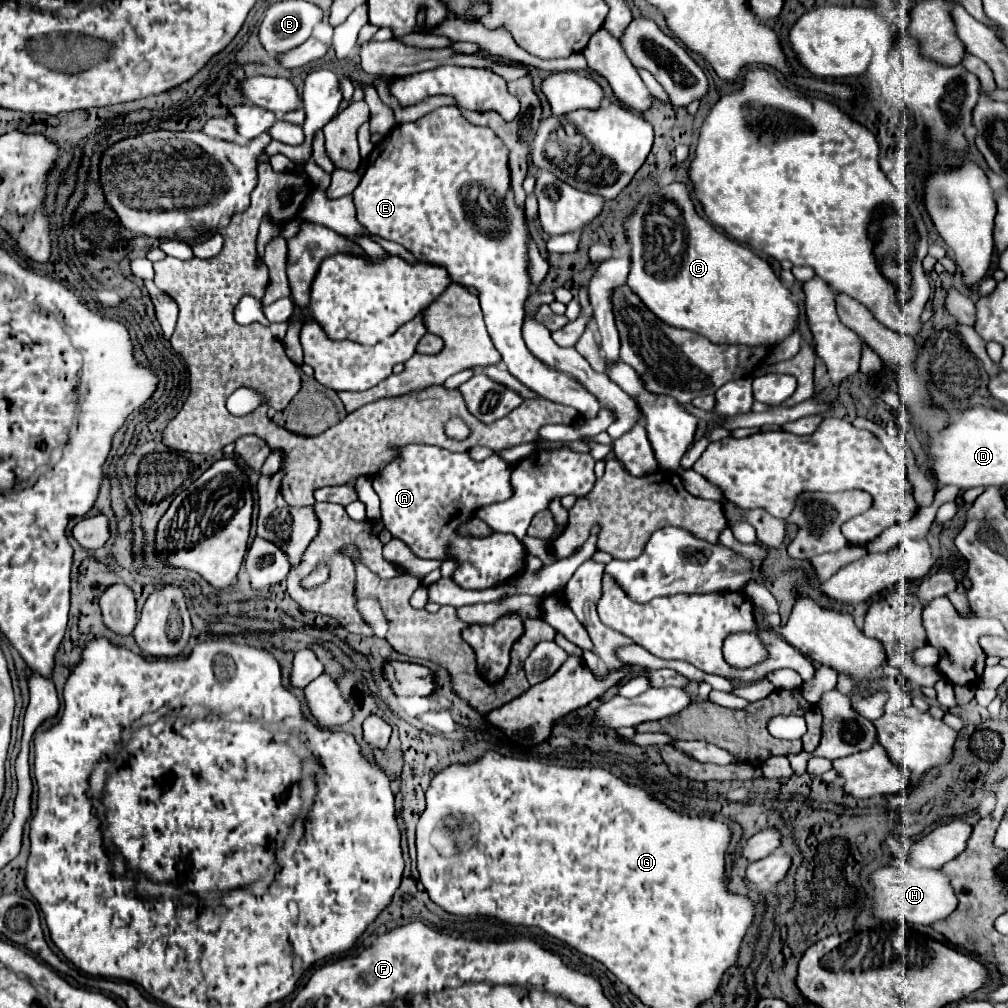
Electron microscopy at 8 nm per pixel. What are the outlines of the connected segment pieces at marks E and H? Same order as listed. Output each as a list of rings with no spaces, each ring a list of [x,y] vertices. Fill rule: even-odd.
[[[442,106],[416,122],[396,126],[378,146],[380,156],[364,170],[364,176],[354,190],[354,206],[358,222],[380,238],[402,244],[420,262],[446,268],[448,276],[458,284],[468,284],[480,290],[480,306],[484,312],[484,322],[492,344],[502,356],[508,372],[520,380],[526,388],[538,396],[576,408],[584,418],[596,416],[600,402],[592,396],[580,382],[572,376],[546,366],[542,360],[532,356],[522,340],[522,316],[524,300],[530,294],[530,274],[528,274],[528,240],[530,230],[526,224],[524,208],[516,206],[514,192],[510,188],[510,168],[508,168],[508,148],[490,130],[470,124],[456,106]],[[474,220],[486,220],[486,232],[480,232]]]
[[[902,862],[902,866],[886,866],[876,870],[872,874],[872,884],[878,888],[874,914],[882,920],[900,920],[899,922],[930,926],[934,922],[946,920],[958,908],[958,898],[954,894],[950,878],[940,870],[918,868],[910,862]]]

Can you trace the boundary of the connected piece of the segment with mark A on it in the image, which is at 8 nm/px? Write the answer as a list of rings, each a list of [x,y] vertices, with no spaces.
[[[422,444],[404,446],[400,452],[400,460],[394,460],[392,464],[388,464],[374,478],[374,490],[382,500],[382,524],[394,538],[400,538],[402,542],[406,542],[412,548],[412,552],[420,558],[460,560],[460,568],[452,576],[458,586],[466,590],[484,590],[488,586],[494,586],[500,580],[508,580],[524,572],[526,552],[524,552],[522,542],[512,534],[498,534],[498,532],[486,538],[458,536],[456,526],[470,520],[476,508],[484,504],[492,504],[492,502],[508,500],[512,496],[512,484],[510,484],[512,470],[514,470],[514,464],[506,462],[498,454],[492,454],[486,460],[476,462],[468,456],[468,452],[454,454],[440,446],[422,446]]]

